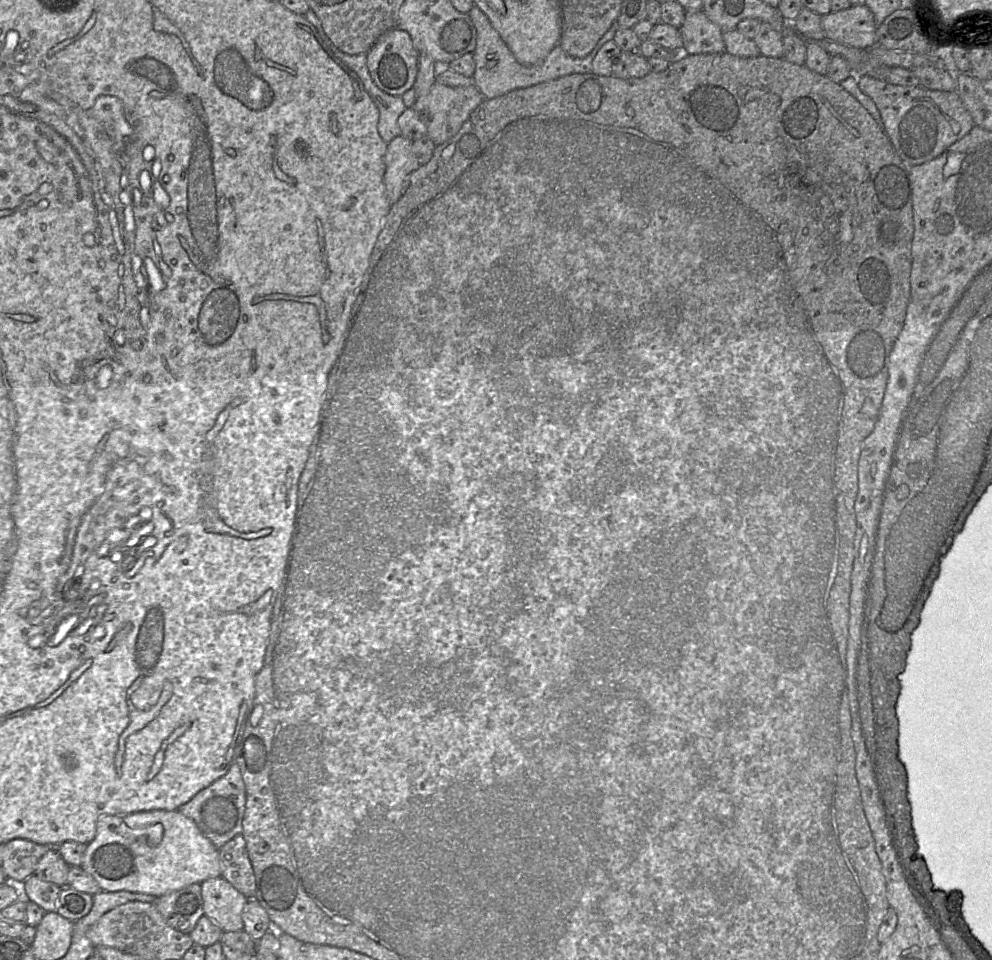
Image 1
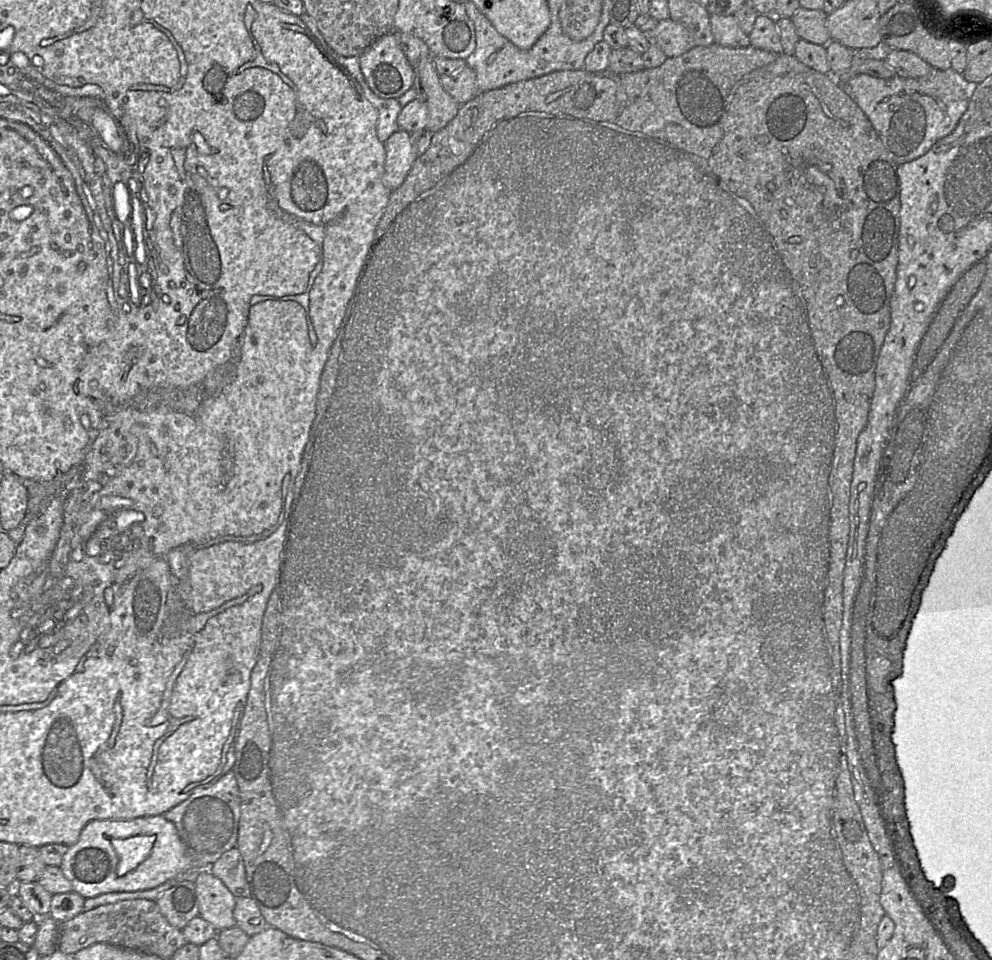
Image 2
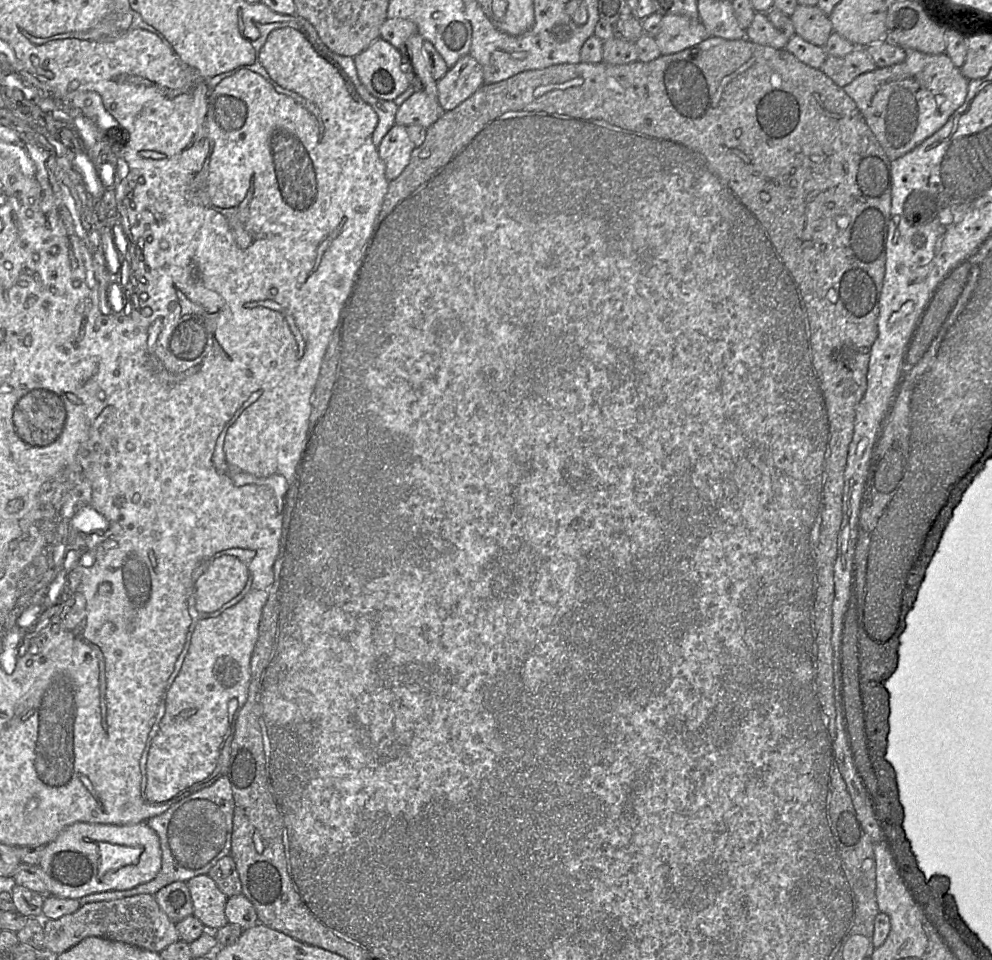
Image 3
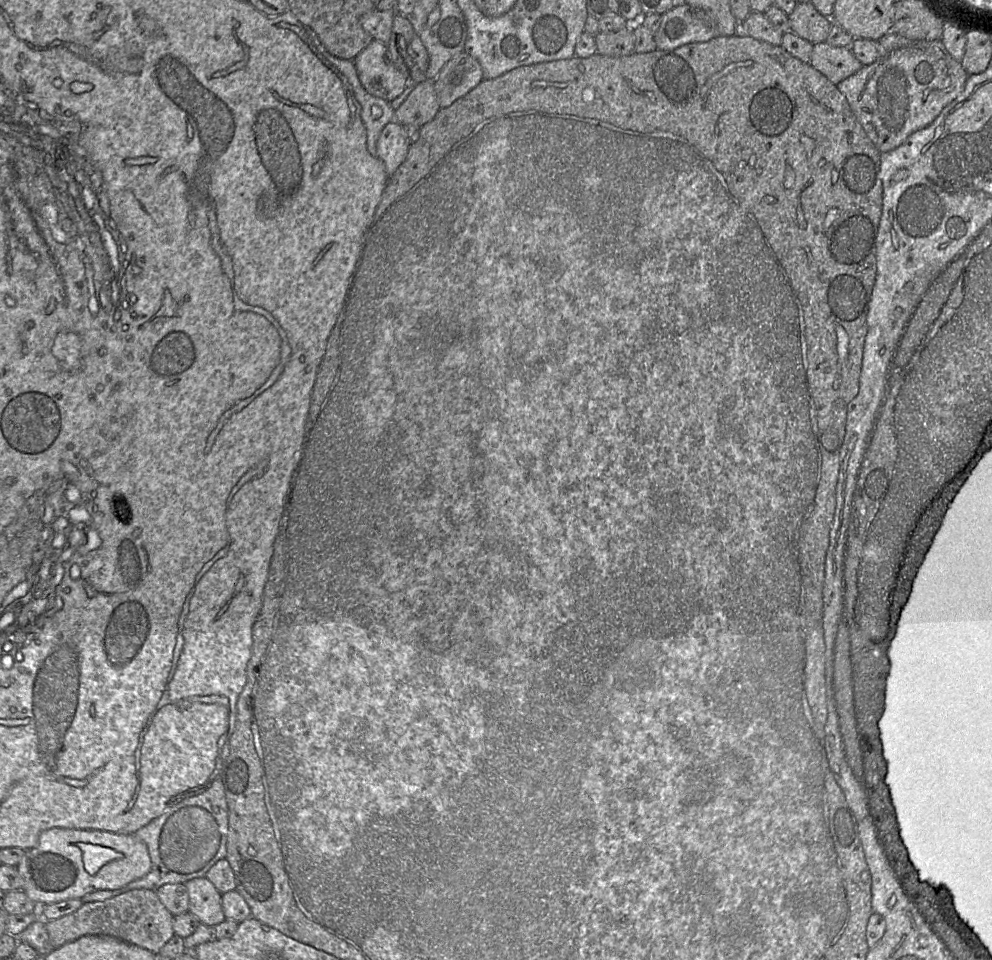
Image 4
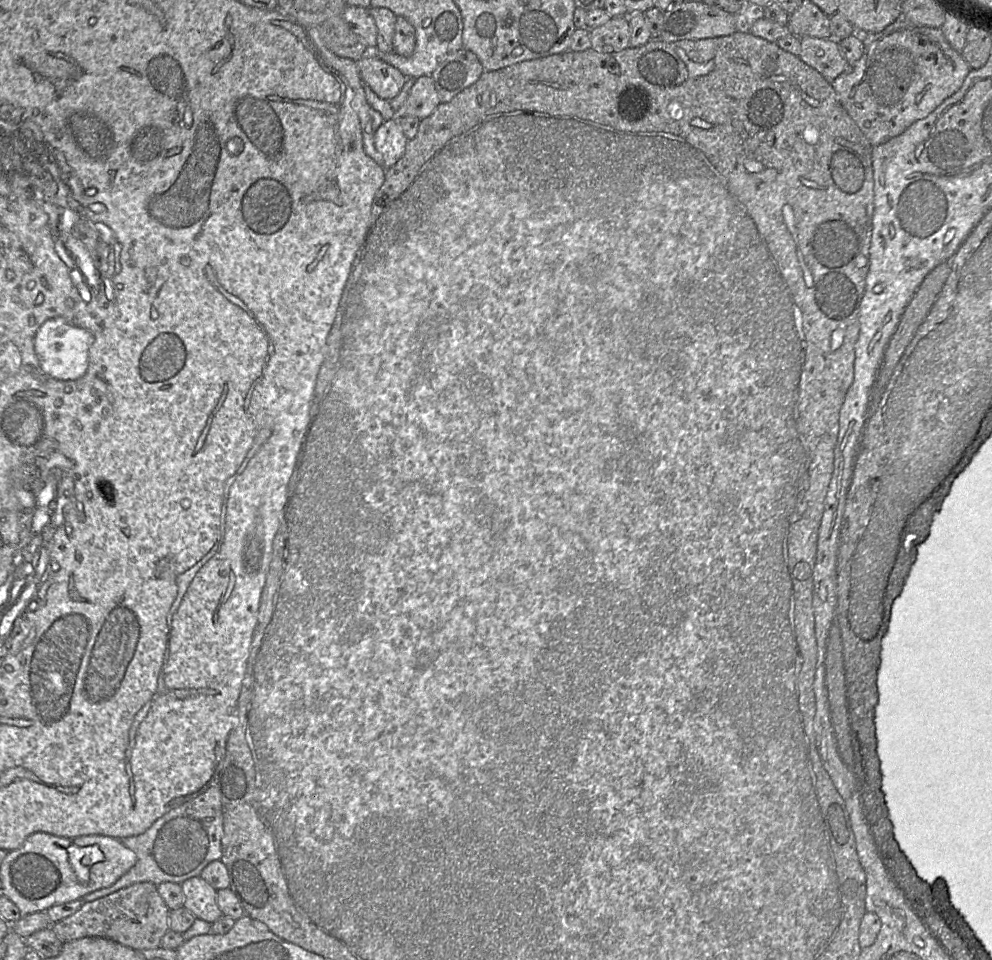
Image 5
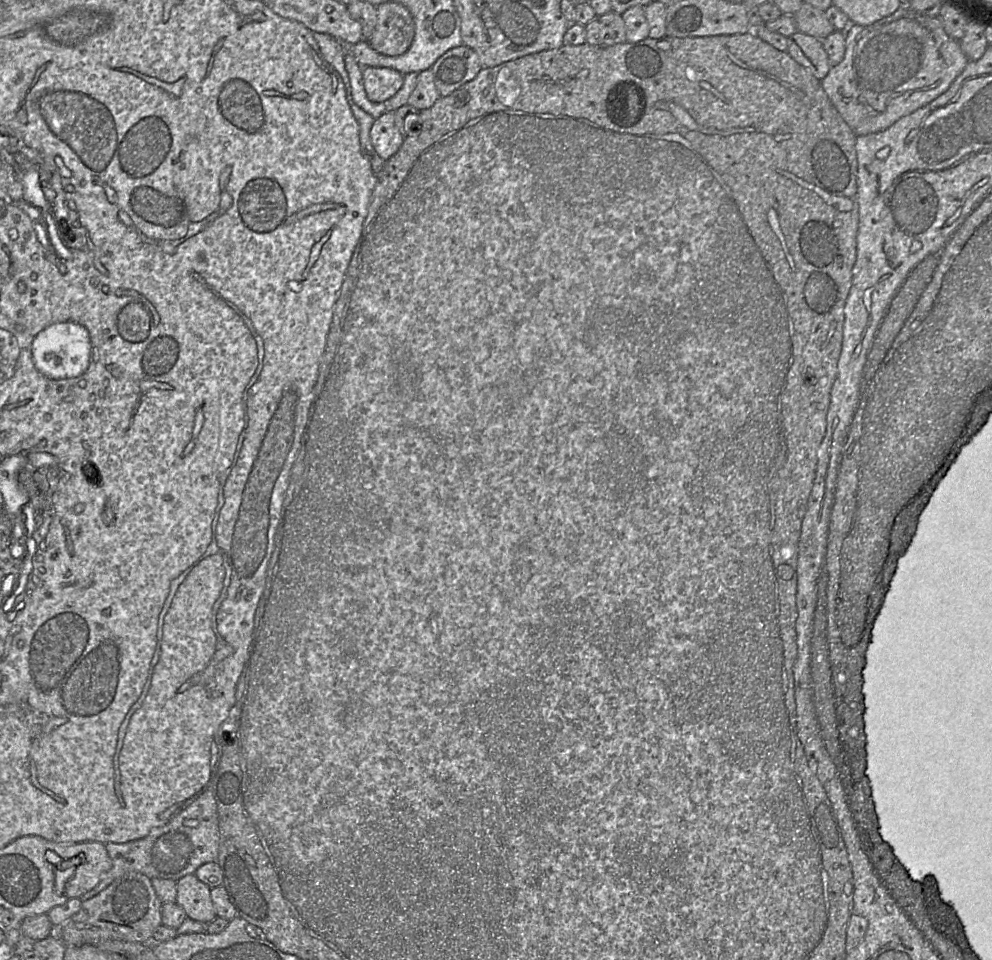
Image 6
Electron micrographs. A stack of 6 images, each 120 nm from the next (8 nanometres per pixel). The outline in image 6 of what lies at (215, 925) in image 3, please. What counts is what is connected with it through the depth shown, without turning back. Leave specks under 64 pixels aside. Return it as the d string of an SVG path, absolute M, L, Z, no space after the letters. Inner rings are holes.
M188 874L176 881L175 903L183 908L188 918L210 923L217 915L213 906L208 885L194 874Z

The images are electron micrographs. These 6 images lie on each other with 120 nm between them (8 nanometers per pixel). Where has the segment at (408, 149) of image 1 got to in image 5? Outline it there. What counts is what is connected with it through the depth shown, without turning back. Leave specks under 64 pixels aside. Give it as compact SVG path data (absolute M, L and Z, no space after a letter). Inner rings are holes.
M397 116L385 120L377 129L374 139L375 148L381 153L385 168L393 166L403 156L408 141L397 122Z

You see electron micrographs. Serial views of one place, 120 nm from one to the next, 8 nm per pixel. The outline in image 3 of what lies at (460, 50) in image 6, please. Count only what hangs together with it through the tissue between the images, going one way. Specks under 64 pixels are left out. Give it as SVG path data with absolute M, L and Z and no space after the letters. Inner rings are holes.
M469 54L461 57L442 78L436 80L437 101L441 110L455 108L481 85L483 85L481 65Z

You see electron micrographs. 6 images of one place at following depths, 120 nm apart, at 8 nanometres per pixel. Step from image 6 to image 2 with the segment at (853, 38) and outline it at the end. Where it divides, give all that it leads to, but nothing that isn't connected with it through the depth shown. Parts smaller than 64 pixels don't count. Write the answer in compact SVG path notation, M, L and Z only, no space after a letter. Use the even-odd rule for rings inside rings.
M952 68L933 69L924 77L913 79L898 75L883 79L857 74L847 81L847 94L856 102L880 137L889 156L898 165L924 155L938 140L949 135L958 125L969 104L970 85Z

